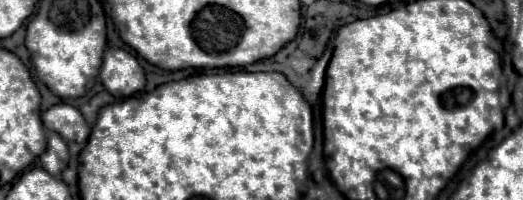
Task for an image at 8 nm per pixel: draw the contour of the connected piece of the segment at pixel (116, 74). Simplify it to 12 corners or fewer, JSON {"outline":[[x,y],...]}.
{"outline":[[107,48],[99,80],[113,96],[145,88],[129,52]]}

